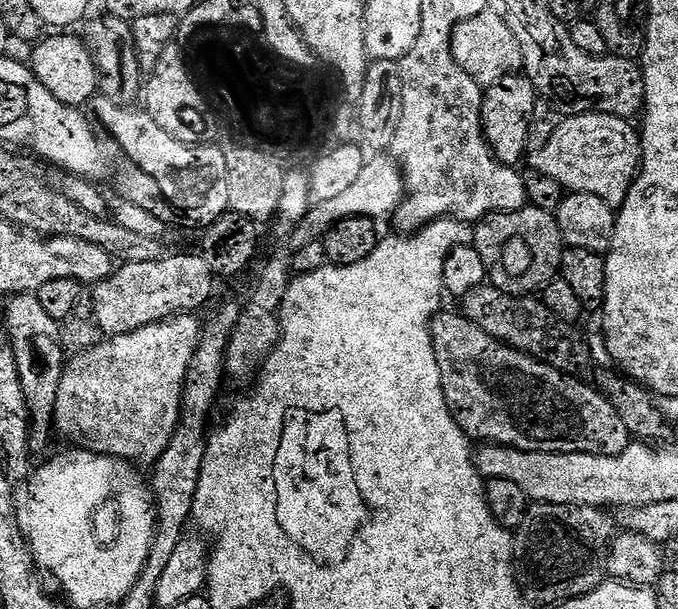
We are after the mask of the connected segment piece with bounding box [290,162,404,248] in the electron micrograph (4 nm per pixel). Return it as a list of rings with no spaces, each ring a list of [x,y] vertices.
[[[395,163],[376,164],[365,167],[364,173],[346,190],[346,194],[338,194],[338,198],[330,198],[330,202],[319,202],[309,207],[304,220],[296,225],[296,231],[290,237],[290,243],[296,248],[304,248],[311,240],[319,241],[328,229],[339,224],[349,216],[367,216],[369,218],[391,217],[404,198],[404,178],[400,175]]]

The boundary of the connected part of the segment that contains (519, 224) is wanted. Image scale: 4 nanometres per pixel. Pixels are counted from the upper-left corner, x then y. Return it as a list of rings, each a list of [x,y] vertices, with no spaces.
[[[525,206],[517,212],[494,212],[491,216],[484,217],[474,228],[474,247],[484,263],[486,280],[491,287],[508,296],[527,297],[528,292],[543,289],[560,271],[560,257],[566,251],[566,245],[560,227],[556,225],[556,217],[553,213]]]

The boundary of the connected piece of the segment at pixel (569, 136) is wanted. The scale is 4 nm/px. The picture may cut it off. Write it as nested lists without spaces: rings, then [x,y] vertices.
[[[604,110],[561,119],[550,142],[546,142],[546,146],[535,153],[535,171],[558,182],[561,189],[569,193],[585,192],[595,196],[604,193],[611,208],[618,210],[624,205],[632,182],[640,172],[638,132],[628,122],[625,117]]]

